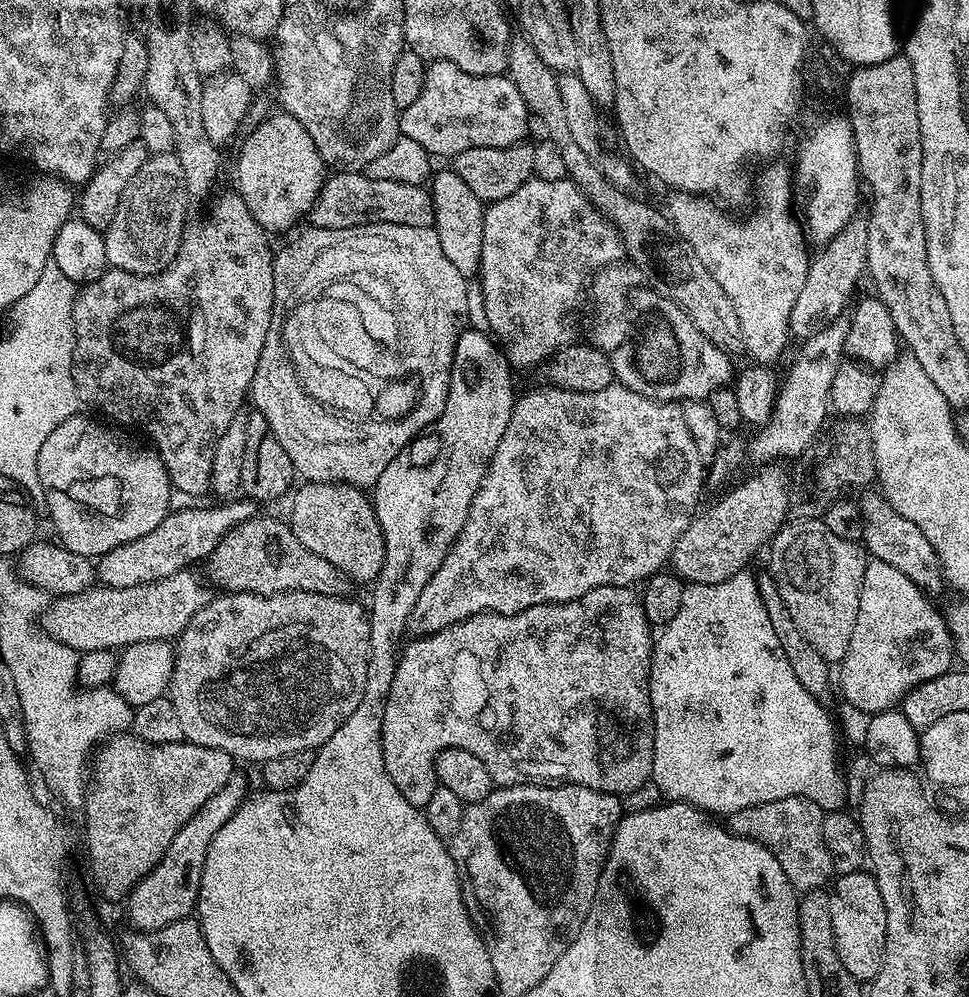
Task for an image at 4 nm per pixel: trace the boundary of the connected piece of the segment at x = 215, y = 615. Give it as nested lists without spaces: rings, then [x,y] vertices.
[[[233,592],[231,594],[217,595],[209,604],[202,606],[202,610],[198,610],[198,614],[194,614],[194,618],[186,626],[186,630],[180,633],[174,644],[176,657],[174,658],[174,670],[172,677],[168,682],[168,691],[166,693],[168,699],[174,702],[174,710],[178,710],[178,719],[182,722],[182,734],[184,740],[189,744],[197,744],[198,746],[210,746],[222,750],[226,754],[230,754],[237,761],[249,760],[256,766],[263,765],[264,761],[270,758],[278,758],[285,756],[291,752],[312,752],[319,750],[323,744],[328,741],[330,734],[334,734],[334,730],[338,730],[338,726],[342,726],[342,722],[346,722],[346,718],[350,718],[350,714],[354,714],[354,709],[358,707],[358,702],[362,702],[362,690],[366,690],[366,678],[368,677],[368,647],[370,646],[370,622],[368,621],[369,609],[364,608],[358,601],[353,598],[345,598],[342,596],[327,596],[326,594],[314,594],[313,592],[276,592],[273,596],[255,596],[252,592]]]

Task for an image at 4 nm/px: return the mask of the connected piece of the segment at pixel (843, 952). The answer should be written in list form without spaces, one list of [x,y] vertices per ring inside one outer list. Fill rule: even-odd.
[[[861,870],[835,877],[830,888],[830,922],[834,922],[834,942],[838,958],[842,958],[842,966],[850,970],[855,980],[872,981],[880,972],[880,961],[884,955],[886,906],[871,871]]]

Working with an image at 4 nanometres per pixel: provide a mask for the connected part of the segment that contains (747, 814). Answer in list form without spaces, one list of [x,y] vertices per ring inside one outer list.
[[[778,798],[774,802],[762,802],[733,812],[727,817],[726,827],[736,836],[746,836],[766,846],[766,850],[778,858],[778,866],[782,866],[792,887],[803,894],[824,888],[834,876],[830,850],[826,850],[826,842],[822,838],[824,813],[817,804],[810,802],[810,798]]]

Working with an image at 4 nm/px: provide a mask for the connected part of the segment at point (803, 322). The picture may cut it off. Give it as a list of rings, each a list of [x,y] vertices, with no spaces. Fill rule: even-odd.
[[[855,216],[834,239],[827,241],[820,253],[811,257],[806,282],[802,282],[802,291],[798,293],[798,302],[790,314],[790,332],[793,337],[807,338],[818,328],[832,323],[841,315],[844,307],[857,295],[856,283],[864,278],[867,269],[867,229],[865,217]]]

